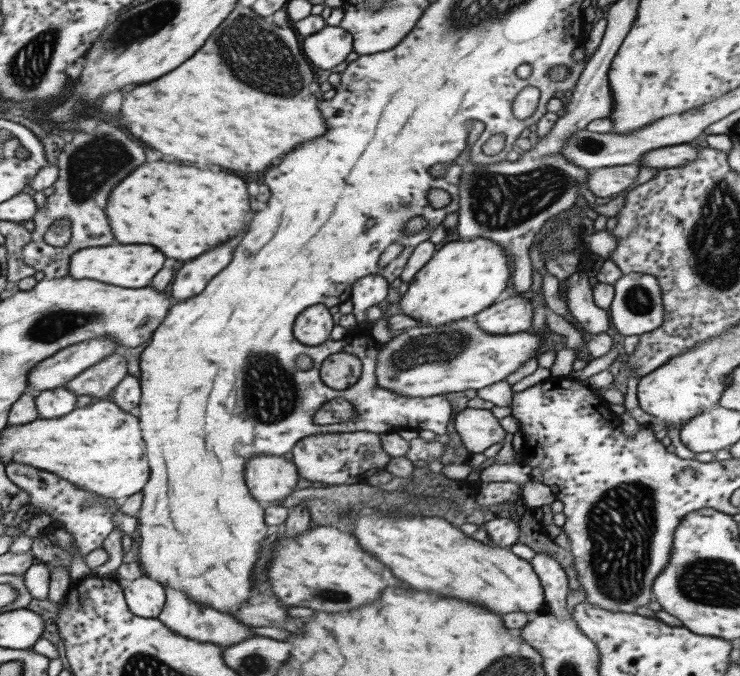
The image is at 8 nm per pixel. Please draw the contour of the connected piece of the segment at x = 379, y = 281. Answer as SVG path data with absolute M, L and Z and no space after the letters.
M371 273L351 285L349 299L353 304L352 314L357 324L365 322L365 311L369 307L376 306L385 298L388 284L382 276Z

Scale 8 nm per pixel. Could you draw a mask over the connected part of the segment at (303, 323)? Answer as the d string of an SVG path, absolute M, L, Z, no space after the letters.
M307 306L297 314L293 324L295 341L305 346L318 346L329 339L332 330L332 315L325 306Z

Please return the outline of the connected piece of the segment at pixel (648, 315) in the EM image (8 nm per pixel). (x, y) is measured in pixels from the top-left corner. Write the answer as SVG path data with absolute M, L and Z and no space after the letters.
M630 272L623 274L612 285L614 286L614 295L608 309L611 324L619 334L623 337L633 335L639 337L641 334L653 332L661 326L661 322L663 322L662 292L654 276Z

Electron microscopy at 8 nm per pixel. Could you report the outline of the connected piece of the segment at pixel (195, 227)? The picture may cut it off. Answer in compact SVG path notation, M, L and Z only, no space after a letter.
M163 160L137 166L111 190L105 204L109 228L119 244L151 244L167 258L187 261L243 232L247 212L249 196L241 178Z

